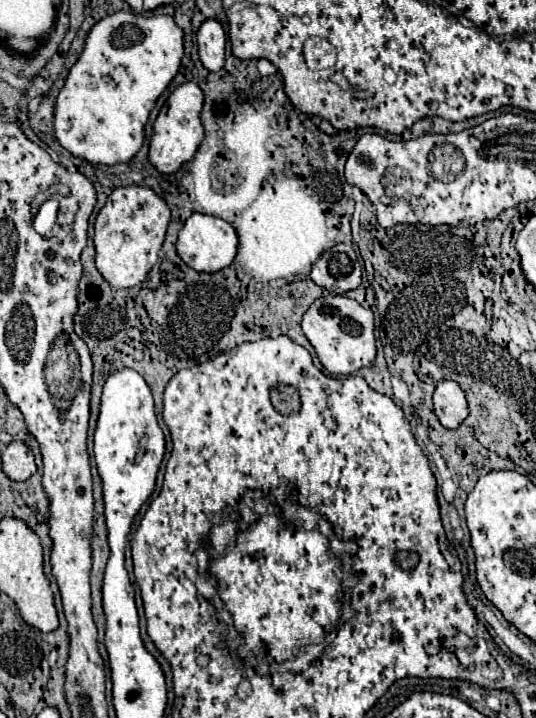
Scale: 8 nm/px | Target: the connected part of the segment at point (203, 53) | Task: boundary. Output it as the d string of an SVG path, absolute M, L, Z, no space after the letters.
M216 19L202 23L198 31L198 53L208 71L220 71L224 67L226 33Z

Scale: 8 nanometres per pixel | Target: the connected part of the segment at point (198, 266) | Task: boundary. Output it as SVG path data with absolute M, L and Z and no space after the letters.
M192 213L178 233L176 247L178 247L178 255L182 257L182 261L188 267L192 267L196 271L204 271L204 273L218 273L234 261L236 247L238 247L238 235L234 231L234 227L220 217Z

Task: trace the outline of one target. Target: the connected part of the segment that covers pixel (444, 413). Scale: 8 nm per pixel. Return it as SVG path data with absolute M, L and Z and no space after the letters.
M444 379L434 391L434 411L440 423L448 429L456 429L468 417L466 393L456 381Z

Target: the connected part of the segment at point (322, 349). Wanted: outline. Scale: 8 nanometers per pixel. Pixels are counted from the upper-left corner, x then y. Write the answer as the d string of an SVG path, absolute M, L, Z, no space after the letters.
M326 295L316 299L304 313L302 331L316 349L324 369L334 375L352 375L364 367L370 367L376 359L374 313L344 295Z

